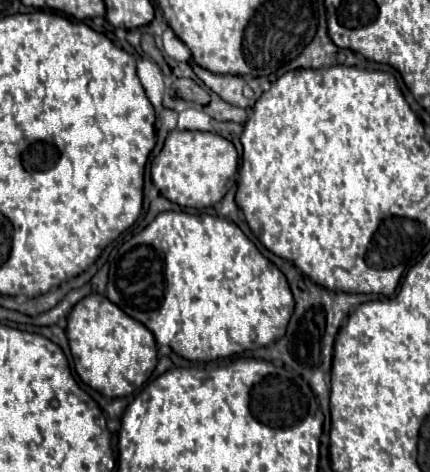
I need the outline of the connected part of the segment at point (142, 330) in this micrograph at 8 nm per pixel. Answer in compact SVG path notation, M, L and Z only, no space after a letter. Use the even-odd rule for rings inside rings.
M92 293L74 305L68 317L66 335L78 377L106 397L132 395L150 379L158 361L158 345L152 331L98 293Z

